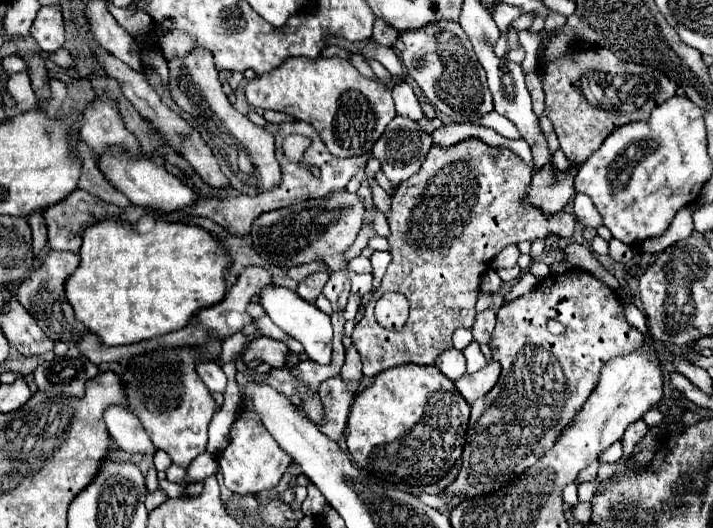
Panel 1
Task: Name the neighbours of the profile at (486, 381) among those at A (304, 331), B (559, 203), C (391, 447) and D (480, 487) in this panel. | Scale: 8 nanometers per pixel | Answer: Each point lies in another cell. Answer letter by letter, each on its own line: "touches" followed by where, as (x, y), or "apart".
A: apart
B: apart
C: touches (461, 394)
D: touches (498, 378)

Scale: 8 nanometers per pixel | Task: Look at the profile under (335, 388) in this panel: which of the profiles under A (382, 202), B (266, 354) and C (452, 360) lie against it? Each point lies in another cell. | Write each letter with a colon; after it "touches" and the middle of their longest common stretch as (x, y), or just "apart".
A: apart
B: apart
C: apart

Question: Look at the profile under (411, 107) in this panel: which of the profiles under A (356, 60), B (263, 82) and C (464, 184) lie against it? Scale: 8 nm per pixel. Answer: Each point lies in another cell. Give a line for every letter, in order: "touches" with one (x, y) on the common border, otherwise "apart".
A: apart
B: touches (392, 96)
C: apart

